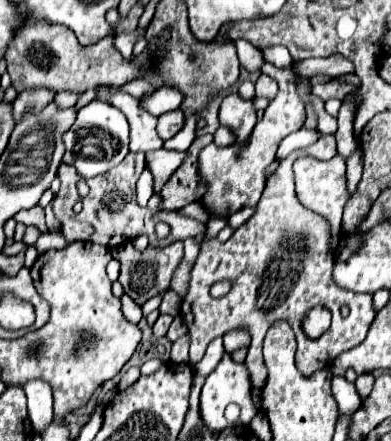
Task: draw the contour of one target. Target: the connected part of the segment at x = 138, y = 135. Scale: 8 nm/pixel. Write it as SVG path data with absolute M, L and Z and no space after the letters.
M114 92L106 100L118 108L130 124L130 152L150 152L162 148L164 140L156 132L156 118L146 112L136 98L126 92Z

